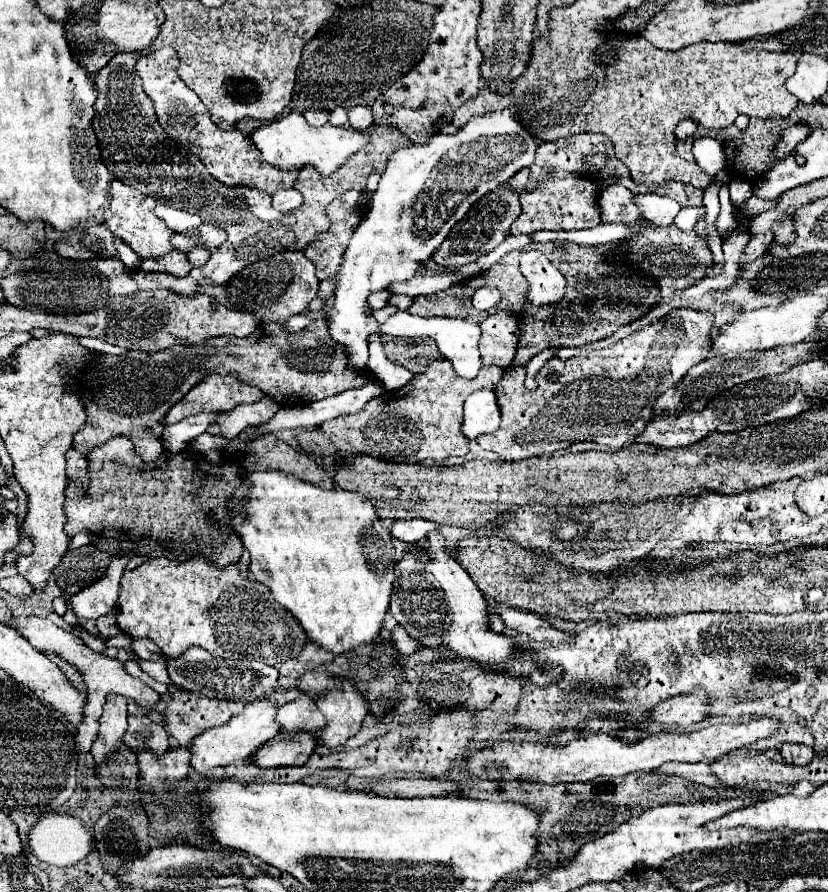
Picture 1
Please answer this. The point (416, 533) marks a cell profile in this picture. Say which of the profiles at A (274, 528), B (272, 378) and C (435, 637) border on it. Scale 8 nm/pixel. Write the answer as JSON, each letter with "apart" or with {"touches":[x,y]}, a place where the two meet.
{"A":{"touches":[390,535]},"B":"apart","C":{"touches":[427,538]}}

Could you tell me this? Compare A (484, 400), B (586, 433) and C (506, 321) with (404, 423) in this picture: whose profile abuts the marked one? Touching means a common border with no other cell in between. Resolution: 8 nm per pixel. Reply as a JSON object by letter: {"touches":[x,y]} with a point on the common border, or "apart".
{"A":{"touches":[463,409]},"B":{"touches":[499,380]},"C":{"touches":[494,364]}}

